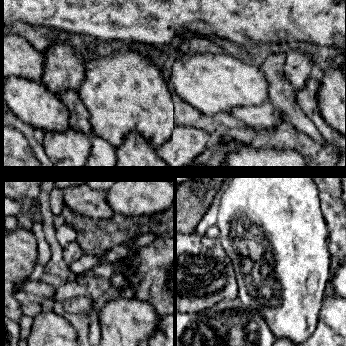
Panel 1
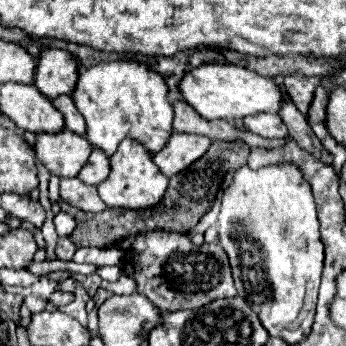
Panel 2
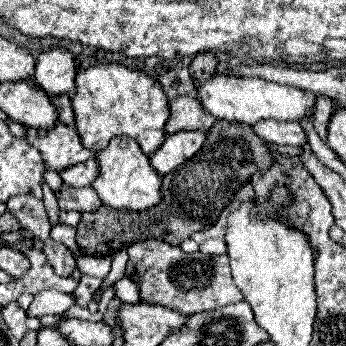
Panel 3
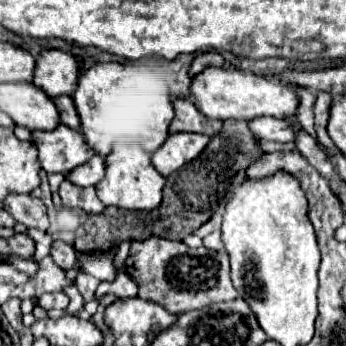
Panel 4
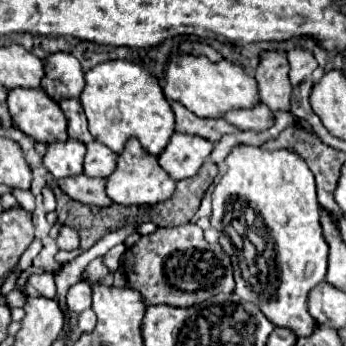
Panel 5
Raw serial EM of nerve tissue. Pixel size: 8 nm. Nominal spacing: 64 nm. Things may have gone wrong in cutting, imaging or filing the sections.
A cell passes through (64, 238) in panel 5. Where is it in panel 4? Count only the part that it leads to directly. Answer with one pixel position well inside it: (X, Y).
(64, 255)

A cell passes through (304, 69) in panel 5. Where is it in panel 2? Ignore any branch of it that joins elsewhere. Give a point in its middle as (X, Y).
(297, 85)

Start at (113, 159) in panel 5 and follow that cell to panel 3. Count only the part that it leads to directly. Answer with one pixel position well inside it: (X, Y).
(80, 176)

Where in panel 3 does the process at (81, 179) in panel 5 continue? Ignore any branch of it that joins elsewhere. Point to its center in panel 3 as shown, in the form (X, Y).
(82, 199)

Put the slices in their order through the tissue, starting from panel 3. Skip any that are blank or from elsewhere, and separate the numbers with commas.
3, 4, 2, 1, 5

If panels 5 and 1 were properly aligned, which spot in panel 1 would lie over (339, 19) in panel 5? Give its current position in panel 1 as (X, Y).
(337, 12)

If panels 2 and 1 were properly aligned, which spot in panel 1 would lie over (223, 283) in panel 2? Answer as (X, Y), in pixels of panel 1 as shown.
(226, 288)

